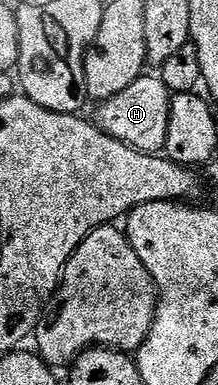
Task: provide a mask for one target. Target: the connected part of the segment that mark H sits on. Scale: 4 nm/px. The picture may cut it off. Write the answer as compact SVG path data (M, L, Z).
M159 75L139 77L126 91L99 102L100 109L94 116L100 130L143 153L159 154L166 143L166 127L170 127L171 91L162 83Z

